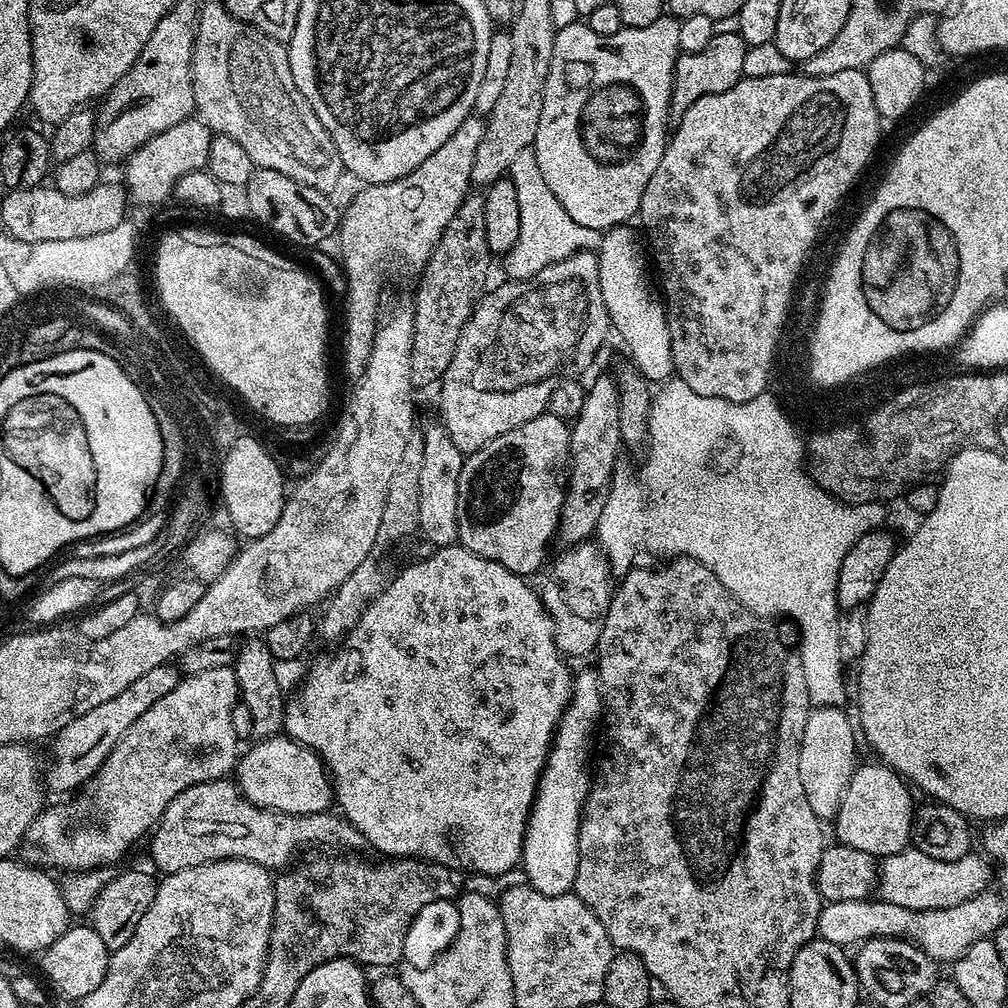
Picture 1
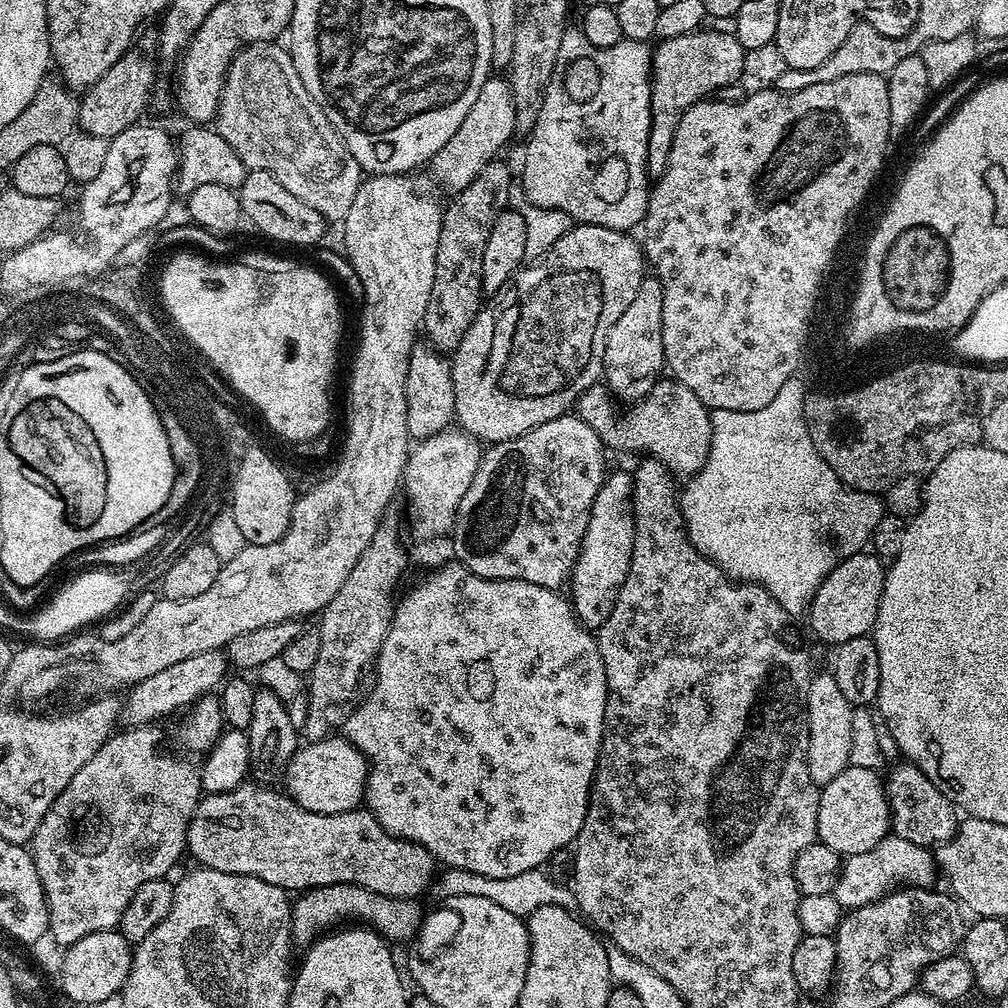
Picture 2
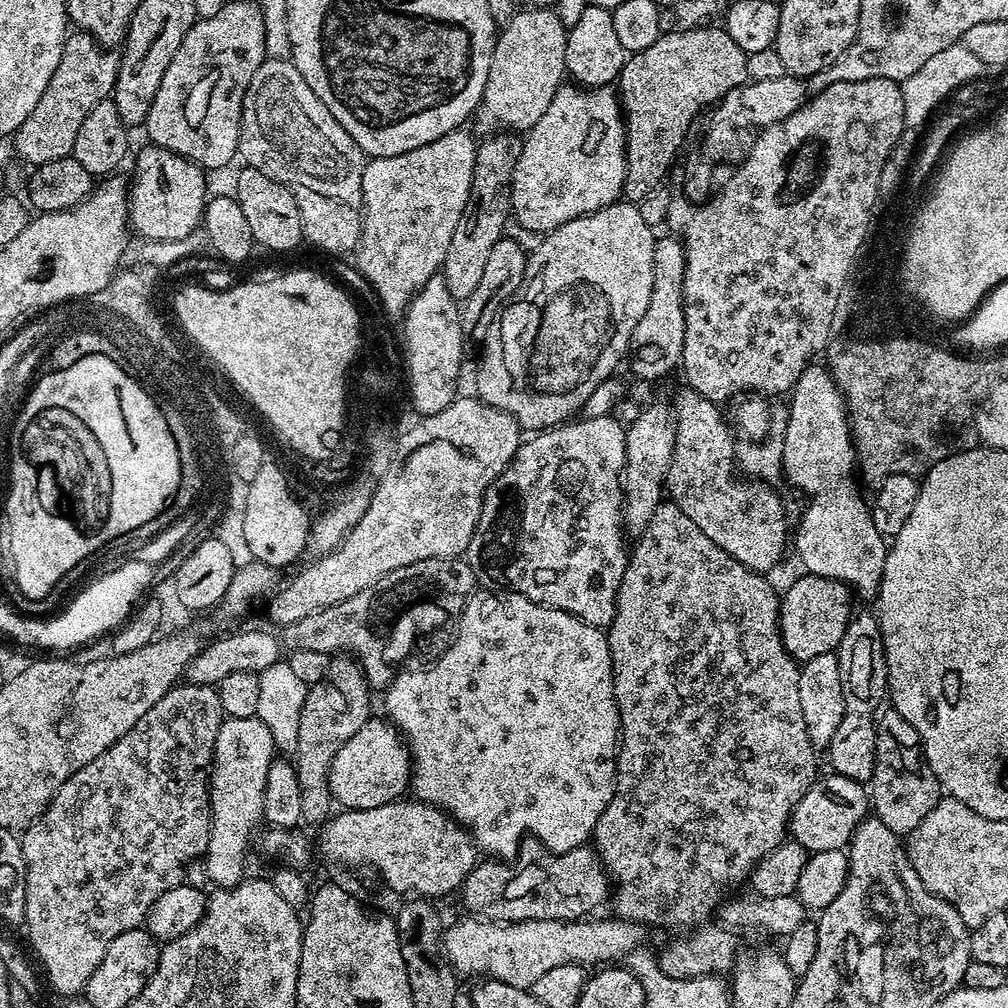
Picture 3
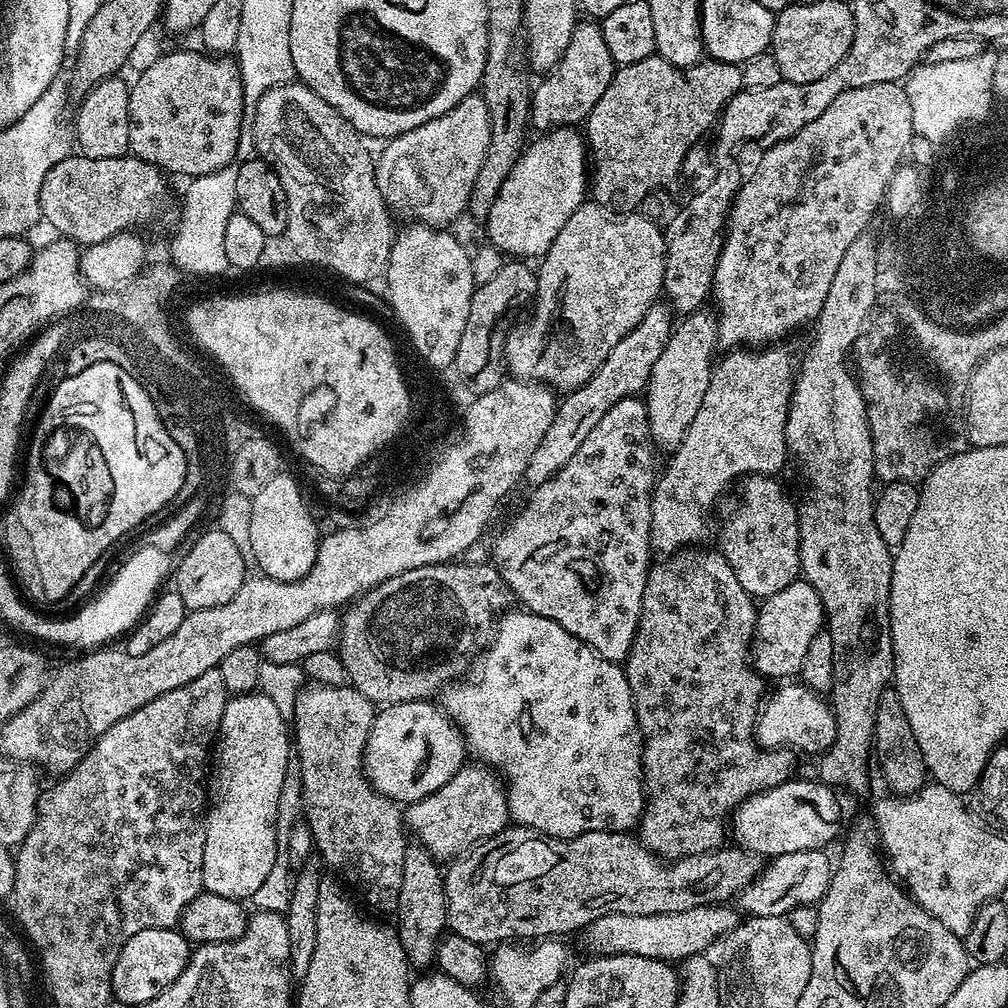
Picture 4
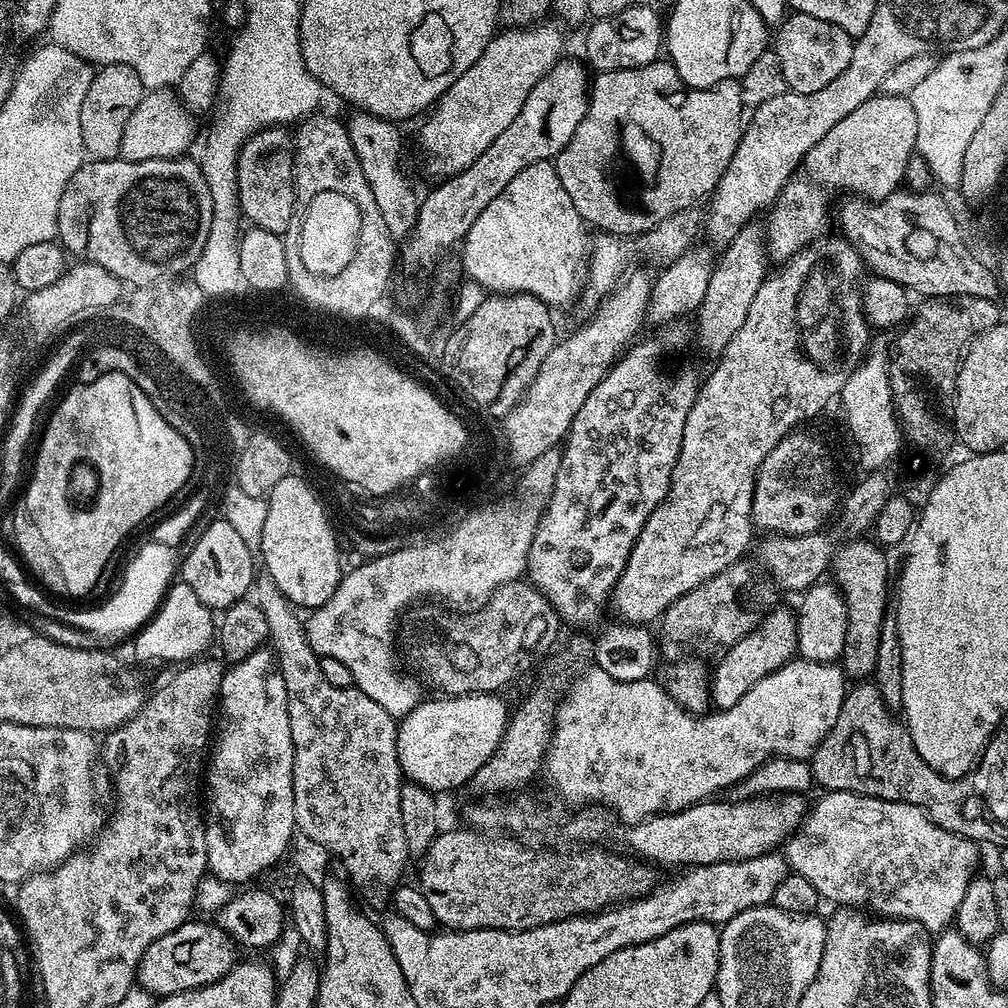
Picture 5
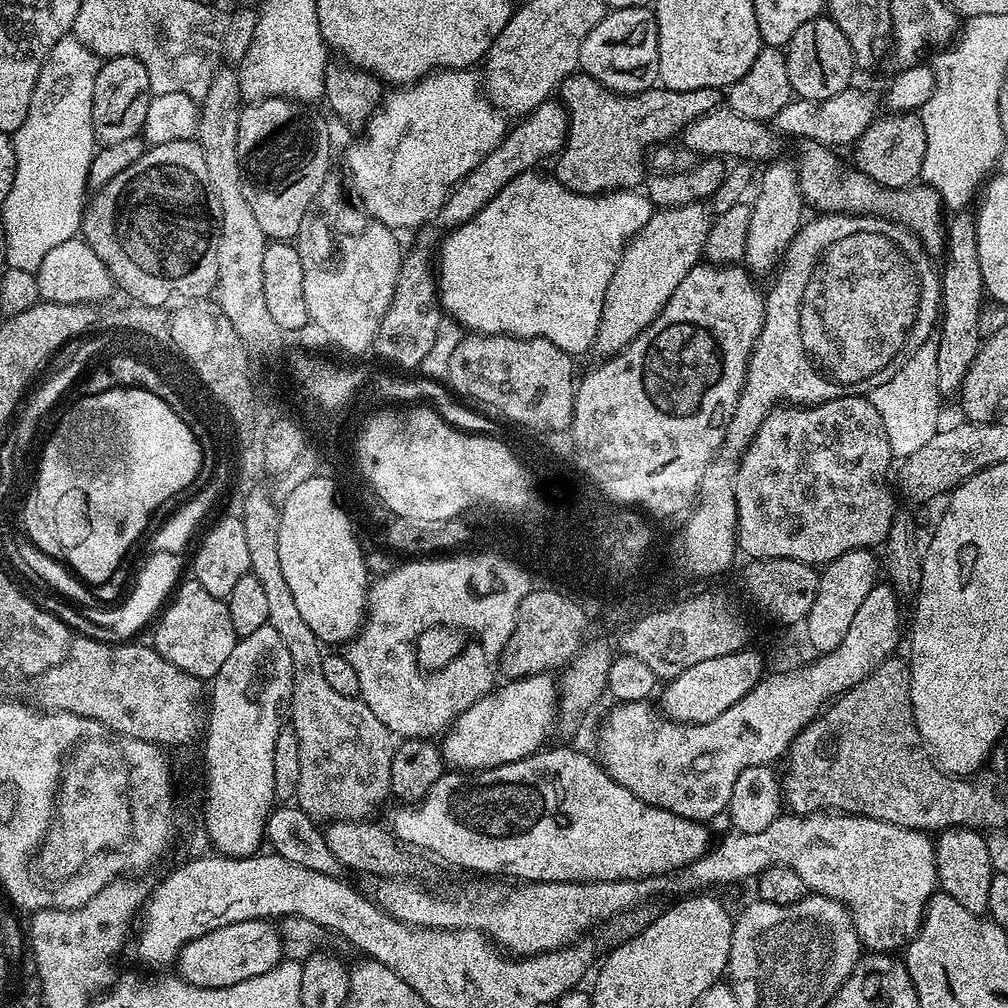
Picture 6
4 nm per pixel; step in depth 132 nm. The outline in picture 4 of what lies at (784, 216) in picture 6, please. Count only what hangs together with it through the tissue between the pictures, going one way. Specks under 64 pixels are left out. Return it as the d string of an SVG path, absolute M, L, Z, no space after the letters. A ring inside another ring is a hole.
M711 311L689 312L681 320L684 321L681 324L679 321L673 327L662 354L658 354L654 370L650 370L646 395L643 397L648 408L652 443L660 450L674 450L682 438L686 438L686 430L690 430L690 422L694 422L698 406L702 406L706 386L710 386L714 367L712 355L718 352L716 317Z

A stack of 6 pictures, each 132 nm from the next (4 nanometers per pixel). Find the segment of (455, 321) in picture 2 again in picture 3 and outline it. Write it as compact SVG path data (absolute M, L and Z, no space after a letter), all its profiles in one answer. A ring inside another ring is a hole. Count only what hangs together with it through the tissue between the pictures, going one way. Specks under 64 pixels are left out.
M497 132L495 136L481 139L477 143L470 198L462 210L462 218L458 218L458 226L454 226L454 238L450 238L450 250L446 250L446 258L442 265L446 290L450 290L450 294L456 297L457 301L463 302L470 294L474 294L478 281L482 279L482 273L486 271L486 261L490 250L494 250L494 242L498 242L505 235L512 211L514 166L518 166L518 154L522 154L523 145L523 139L515 132Z

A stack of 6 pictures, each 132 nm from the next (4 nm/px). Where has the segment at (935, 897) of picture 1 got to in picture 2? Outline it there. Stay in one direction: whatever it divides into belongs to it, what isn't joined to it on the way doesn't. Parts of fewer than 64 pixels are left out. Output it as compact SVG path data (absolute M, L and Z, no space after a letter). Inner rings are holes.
M889 834L874 846L874 850L854 854L841 863L840 876L830 895L840 903L841 909L851 910L881 900L885 894L901 886L932 888L935 880L938 880L938 869L933 853L922 846L914 846L914 842L906 842L906 838Z

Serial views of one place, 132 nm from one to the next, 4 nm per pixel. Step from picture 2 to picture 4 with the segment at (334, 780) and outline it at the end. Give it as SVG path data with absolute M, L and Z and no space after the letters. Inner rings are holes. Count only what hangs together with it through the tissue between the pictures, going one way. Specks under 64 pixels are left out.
M431 699L398 702L376 713L364 747L364 774L374 790L407 806L446 786L459 768L465 767L464 756L464 735L439 703Z

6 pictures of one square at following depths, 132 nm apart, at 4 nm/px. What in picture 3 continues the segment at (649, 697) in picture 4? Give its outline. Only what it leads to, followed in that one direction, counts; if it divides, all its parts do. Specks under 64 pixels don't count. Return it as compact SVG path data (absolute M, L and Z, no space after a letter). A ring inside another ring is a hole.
M662 502L658 510L654 510L654 518L650 518L644 533L631 545L626 574L622 574L622 586L618 588L616 613L606 629L612 659L614 698L620 715L620 739L616 754L616 789L612 791L606 810L602 810L598 818L591 839L594 841L594 851L600 857L609 881L614 885L610 905L619 919L643 924L649 929L669 928L672 932L696 928L685 936L674 937L658 952L660 968L670 974L670 978L689 980L695 976L731 973L738 955L737 937L723 926L700 927L711 916L713 919L725 899L723 896L727 888L743 880L745 883L757 862L766 858L766 854L773 852L778 845L785 843L790 832L792 811L798 802L802 802L802 794L806 794L806 790L810 790L810 786L818 779L818 752L810 742L810 734L806 734L806 718L802 718L802 702L798 699L800 664L784 649L780 637L780 596L772 589L768 579L767 575L751 572L742 566L742 562L730 558L722 546L714 546L714 542L710 542L710 538L706 538L706 534L702 534L702 530L698 530L698 526L694 526L694 522L690 522L690 518L686 518L686 514L682 514L676 504Z

